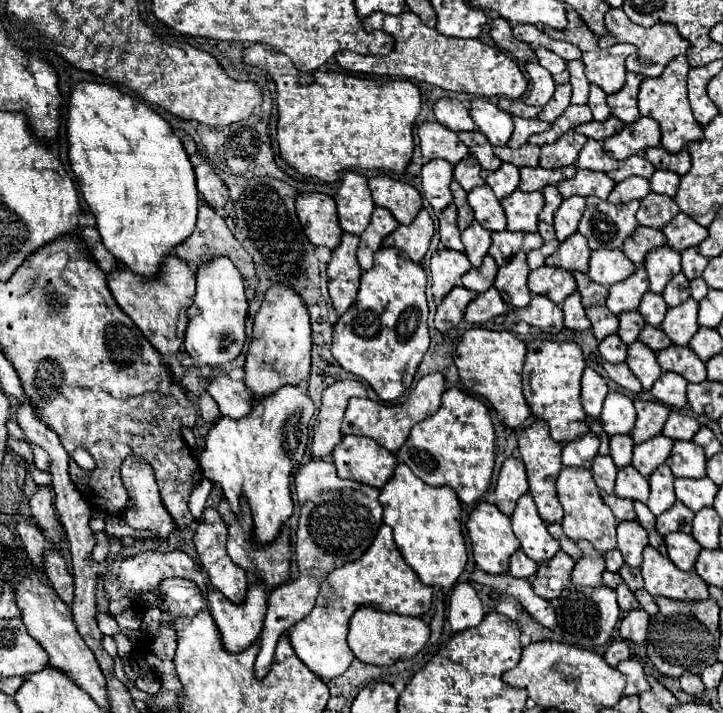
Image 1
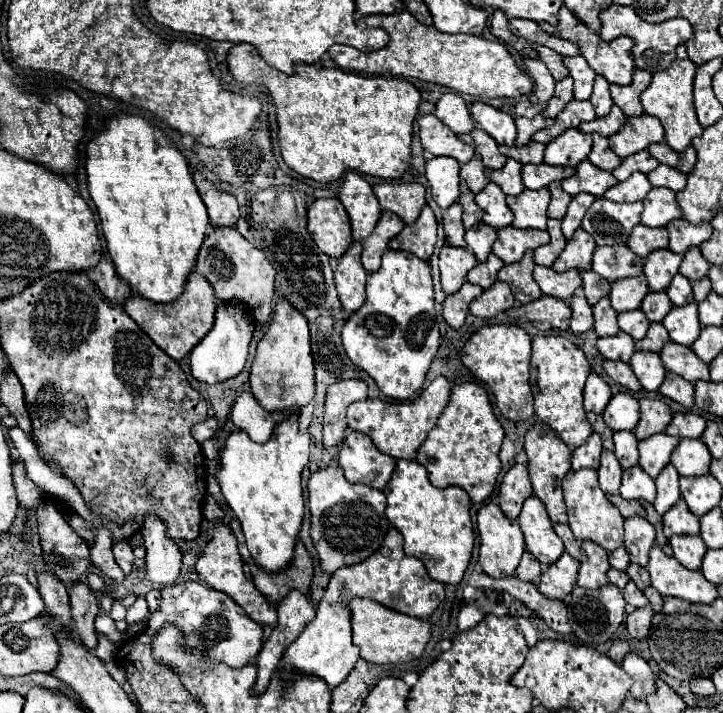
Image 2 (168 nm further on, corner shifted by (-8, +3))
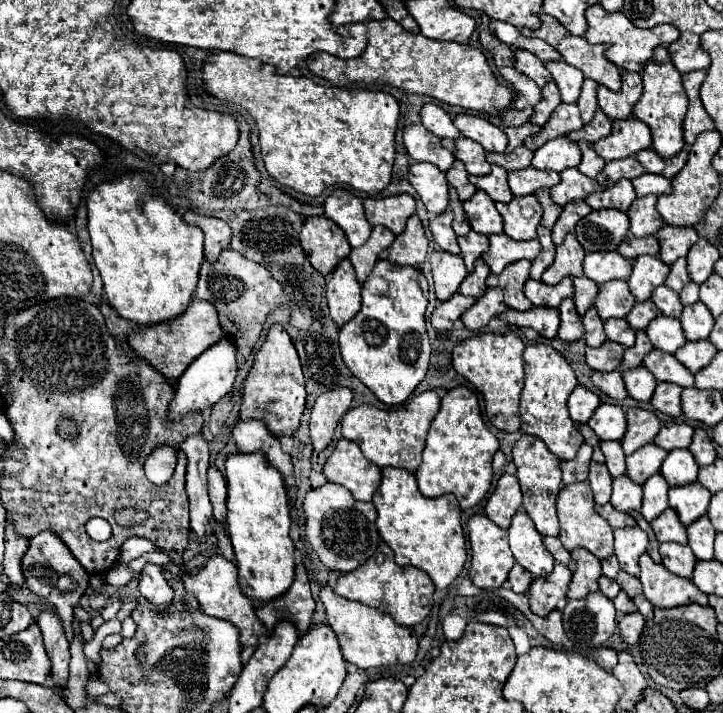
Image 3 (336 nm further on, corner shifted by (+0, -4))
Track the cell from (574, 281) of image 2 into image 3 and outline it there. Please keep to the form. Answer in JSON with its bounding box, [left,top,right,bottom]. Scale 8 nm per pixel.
[525,278,573,308]

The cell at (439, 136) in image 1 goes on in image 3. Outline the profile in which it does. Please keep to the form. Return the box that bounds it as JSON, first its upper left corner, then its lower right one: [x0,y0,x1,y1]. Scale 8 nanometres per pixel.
[403,124,455,172]

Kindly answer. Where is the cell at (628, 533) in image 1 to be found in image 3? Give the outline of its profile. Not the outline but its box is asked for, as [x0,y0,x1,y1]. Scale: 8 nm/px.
[615,528,647,576]

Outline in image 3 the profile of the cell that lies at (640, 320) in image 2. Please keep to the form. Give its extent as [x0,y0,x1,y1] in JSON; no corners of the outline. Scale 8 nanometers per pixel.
[605,320,635,348]

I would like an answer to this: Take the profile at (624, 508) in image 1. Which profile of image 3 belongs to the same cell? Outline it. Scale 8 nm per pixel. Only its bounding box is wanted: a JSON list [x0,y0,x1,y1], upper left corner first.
[597,504,635,528]

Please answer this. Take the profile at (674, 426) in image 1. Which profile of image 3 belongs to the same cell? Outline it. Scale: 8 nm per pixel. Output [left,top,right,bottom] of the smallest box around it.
[655,422,693,450]

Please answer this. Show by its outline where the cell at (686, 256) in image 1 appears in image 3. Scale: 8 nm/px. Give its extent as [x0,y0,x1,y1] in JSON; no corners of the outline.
[665,258,691,292]

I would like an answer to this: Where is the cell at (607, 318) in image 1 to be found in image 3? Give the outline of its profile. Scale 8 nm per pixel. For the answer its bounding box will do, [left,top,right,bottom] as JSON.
[583,306,607,346]

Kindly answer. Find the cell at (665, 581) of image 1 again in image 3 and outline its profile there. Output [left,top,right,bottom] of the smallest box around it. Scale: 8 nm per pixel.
[641,554,707,608]

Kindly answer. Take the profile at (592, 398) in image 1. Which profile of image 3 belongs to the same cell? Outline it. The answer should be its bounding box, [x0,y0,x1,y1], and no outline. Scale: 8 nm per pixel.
[569,386,601,424]

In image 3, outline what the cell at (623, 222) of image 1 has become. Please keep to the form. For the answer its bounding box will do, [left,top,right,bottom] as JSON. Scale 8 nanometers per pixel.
[575,210,629,250]

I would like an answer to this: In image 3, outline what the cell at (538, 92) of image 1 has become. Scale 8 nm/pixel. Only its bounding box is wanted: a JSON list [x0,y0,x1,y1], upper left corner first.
[499,68,541,110]

